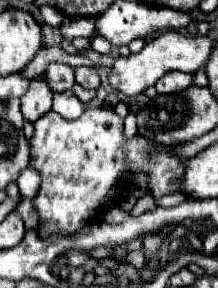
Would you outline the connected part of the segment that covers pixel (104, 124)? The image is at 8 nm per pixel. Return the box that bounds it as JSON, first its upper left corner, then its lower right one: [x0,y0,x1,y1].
[31,108,187,238]

